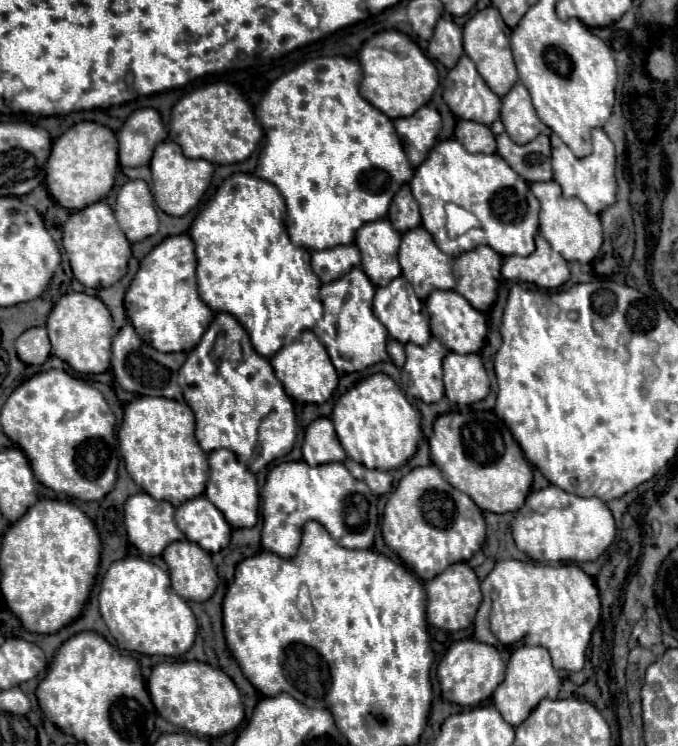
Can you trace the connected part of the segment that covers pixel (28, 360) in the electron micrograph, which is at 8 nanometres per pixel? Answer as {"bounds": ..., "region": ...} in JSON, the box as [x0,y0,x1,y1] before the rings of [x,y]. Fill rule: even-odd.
{"bounds":[16,328,50,364],"region":[[[30,328],[16,340],[18,356],[24,364],[44,364],[50,356],[50,340],[46,328]]]}

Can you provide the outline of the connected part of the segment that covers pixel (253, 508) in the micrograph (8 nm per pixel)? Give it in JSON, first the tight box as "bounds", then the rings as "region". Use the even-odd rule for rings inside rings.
{"bounds":[204,448,260,528],"region":[[[226,448],[210,452],[208,462],[210,462],[210,478],[204,494],[208,496],[208,500],[212,500],[212,504],[216,504],[216,508],[220,508],[220,512],[224,512],[224,516],[228,516],[228,524],[232,524],[232,528],[252,528],[258,522],[258,508],[260,508],[256,476],[244,466],[244,462],[236,458],[232,450]]]}

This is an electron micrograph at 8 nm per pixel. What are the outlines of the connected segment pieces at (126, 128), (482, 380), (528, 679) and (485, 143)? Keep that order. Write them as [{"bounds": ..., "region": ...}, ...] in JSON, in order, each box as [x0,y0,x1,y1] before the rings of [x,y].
[{"bounds":[118,108,166,166],"region":[[[154,108],[134,110],[118,130],[120,164],[144,166],[150,162],[156,144],[166,140],[166,130],[160,114]]]},{"bounds":[444,352,490,404],"region":[[[448,352],[444,358],[446,398],[454,404],[474,404],[490,392],[490,380],[478,354]]]},{"bounds":[492,646,562,726],"region":[[[520,646],[512,652],[508,666],[506,666],[506,680],[496,688],[492,700],[494,700],[494,706],[500,710],[500,714],[504,716],[504,720],[512,726],[518,726],[528,718],[532,708],[536,708],[536,704],[542,698],[556,698],[560,684],[562,684],[562,680],[560,680],[558,672],[554,670],[546,648]]]},{"bounds":[454,120,496,154],"region":[[[458,120],[454,136],[460,144],[464,144],[468,152],[484,152],[484,154],[496,152],[496,140],[492,130],[480,122]]]}]

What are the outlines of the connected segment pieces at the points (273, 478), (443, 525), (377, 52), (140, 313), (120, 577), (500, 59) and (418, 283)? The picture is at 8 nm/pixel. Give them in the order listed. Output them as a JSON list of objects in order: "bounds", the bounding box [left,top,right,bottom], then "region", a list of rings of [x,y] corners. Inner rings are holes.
[{"bounds":[262,460,378,558],"region":[[[304,460],[282,462],[274,466],[262,488],[262,548],[276,552],[282,558],[292,558],[300,544],[302,526],[308,520],[318,520],[330,536],[344,548],[370,548],[378,526],[376,494],[356,480],[342,462],[308,466]]]},{"bounds":[382,464,486,580],"region":[[[434,464],[418,466],[390,492],[384,508],[382,536],[386,546],[394,550],[420,580],[430,580],[450,564],[470,560],[472,554],[482,548],[486,538],[484,512],[468,494],[452,488]]]},{"bounds":[360,30,438,118],"region":[[[384,30],[364,42],[360,50],[360,66],[362,66],[362,82],[360,94],[388,118],[410,116],[416,108],[422,108],[434,94],[438,86],[438,72],[436,66],[422,54],[418,44],[398,32],[398,30]]]},{"bounds":[124,234,214,352],"region":[[[188,234],[168,236],[142,258],[140,270],[126,292],[124,308],[138,336],[148,340],[152,348],[160,348],[160,352],[190,352],[196,346],[214,312],[198,296],[196,252]]]},{"bounds":[98,556,196,656],"region":[[[138,556],[114,562],[102,578],[98,602],[100,614],[122,650],[148,656],[182,656],[194,644],[196,618],[192,610],[180,596],[172,594],[168,574],[152,562]]]},{"bounds":[464,6,518,96],"region":[[[488,6],[488,8],[476,12],[464,24],[464,52],[476,64],[476,70],[480,72],[480,76],[484,76],[484,80],[488,80],[488,86],[492,88],[492,92],[496,92],[496,96],[504,96],[512,88],[512,84],[518,80],[510,42],[502,30],[500,12],[494,6]]]},{"bounds":[398,226,456,300],"region":[[[422,226],[414,228],[412,232],[402,234],[398,262],[402,266],[402,276],[412,284],[412,288],[420,300],[426,300],[428,292],[432,292],[436,288],[454,288],[454,284],[456,284],[454,276],[452,276],[452,258],[436,246],[432,234],[428,230],[424,230]]]}]

